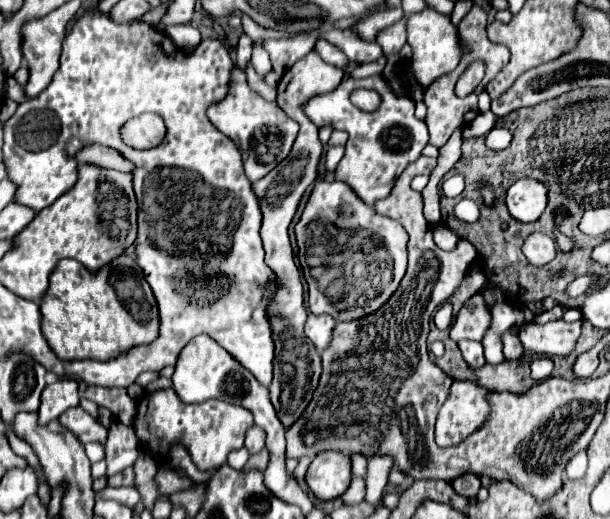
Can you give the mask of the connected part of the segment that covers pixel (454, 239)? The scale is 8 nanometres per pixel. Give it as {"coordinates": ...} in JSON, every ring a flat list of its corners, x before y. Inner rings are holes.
{"coordinates":[[436,224,434,226,434,242,442,248,442,250,452,250,456,248,456,244,460,242,458,232,450,230,446,224]]}

